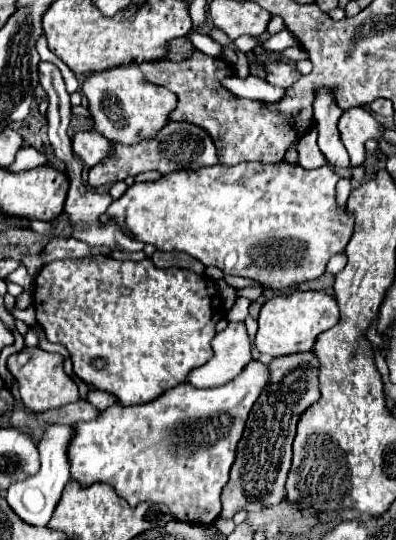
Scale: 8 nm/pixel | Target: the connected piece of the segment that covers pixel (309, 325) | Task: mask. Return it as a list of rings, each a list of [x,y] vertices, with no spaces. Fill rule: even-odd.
[[[293,292],[289,296],[275,296],[261,306],[259,330],[255,336],[255,346],[261,354],[271,358],[287,356],[295,352],[311,350],[317,336],[339,322],[339,306],[327,292]]]

